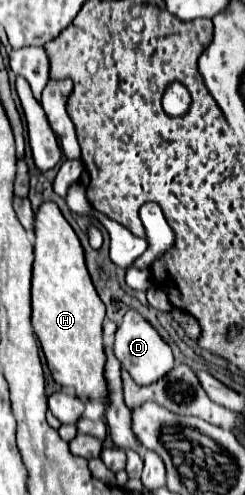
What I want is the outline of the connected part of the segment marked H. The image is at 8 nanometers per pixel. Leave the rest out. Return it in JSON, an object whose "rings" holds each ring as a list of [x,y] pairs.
{"rings":[[[44,202],[36,212],[34,234],[32,326],[52,378],[64,388],[74,388],[78,398],[96,400],[106,406],[110,404],[110,388],[104,378],[106,352],[102,344],[106,306],[90,280],[80,240],[54,202]]]}

